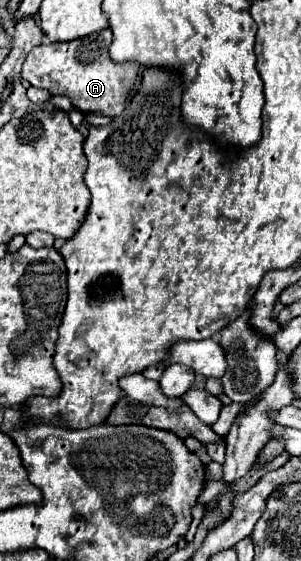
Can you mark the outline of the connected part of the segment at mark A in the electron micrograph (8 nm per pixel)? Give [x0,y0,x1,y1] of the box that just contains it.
[23,30,137,116]

